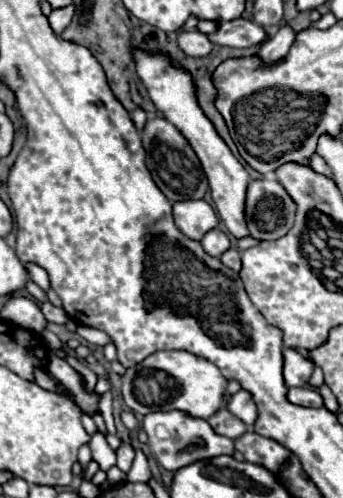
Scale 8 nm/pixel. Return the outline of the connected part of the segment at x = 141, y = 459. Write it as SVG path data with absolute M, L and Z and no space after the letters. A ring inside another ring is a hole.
M136 450L134 464L132 464L132 468L130 468L130 472L126 476L128 476L130 482L148 482L148 478L152 476L150 468L148 468L148 460L140 450Z

